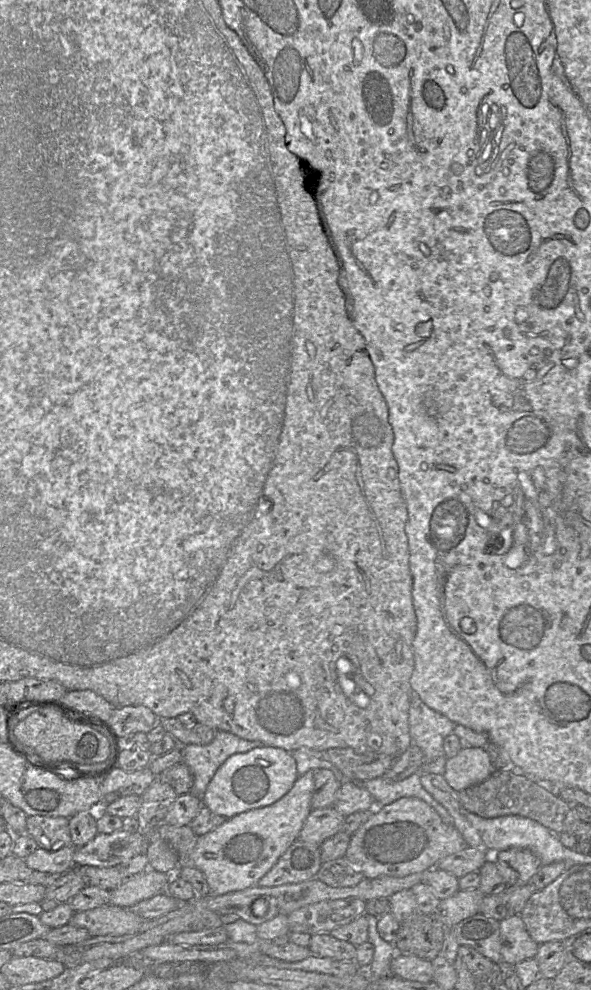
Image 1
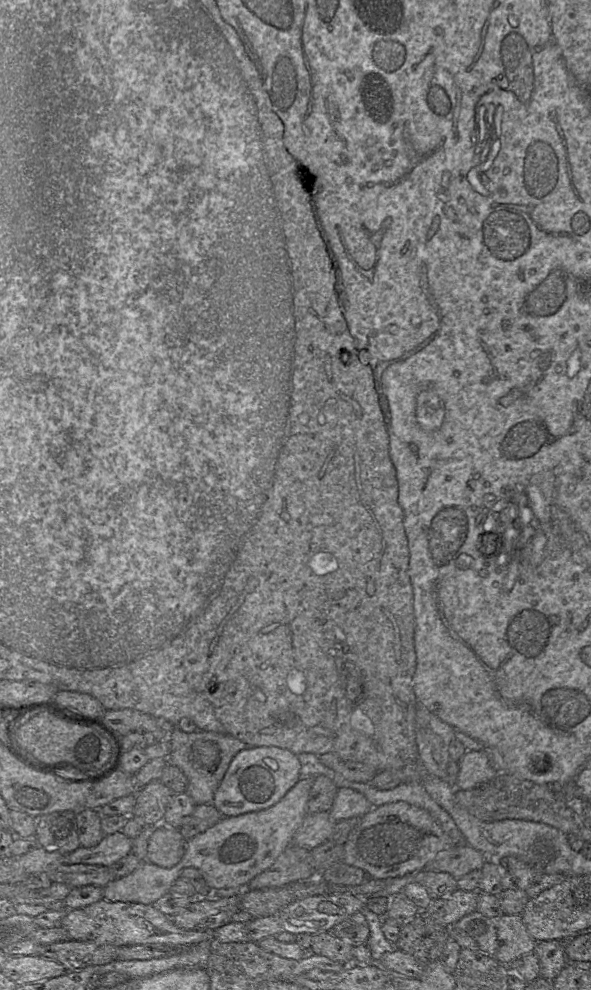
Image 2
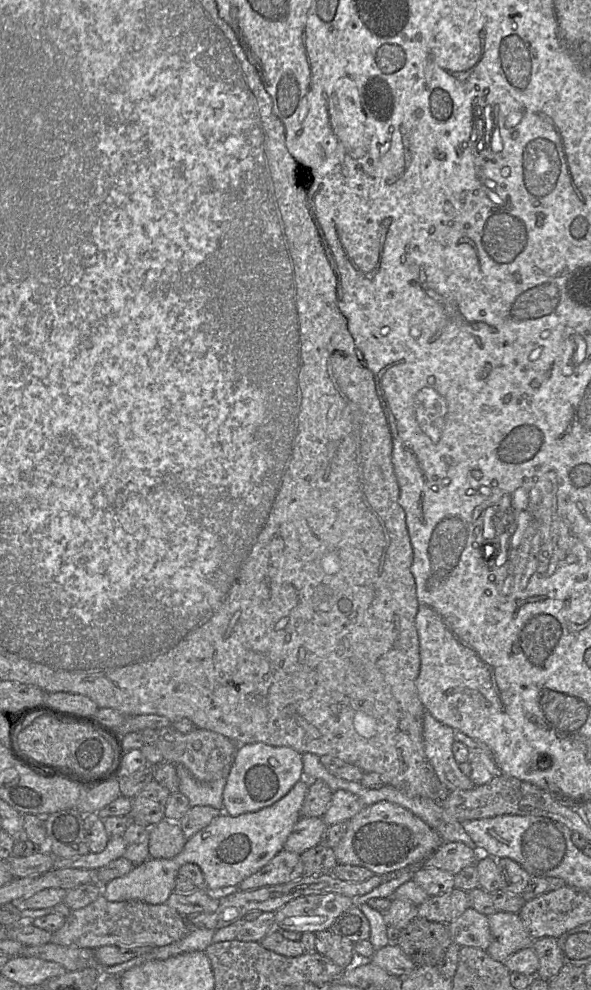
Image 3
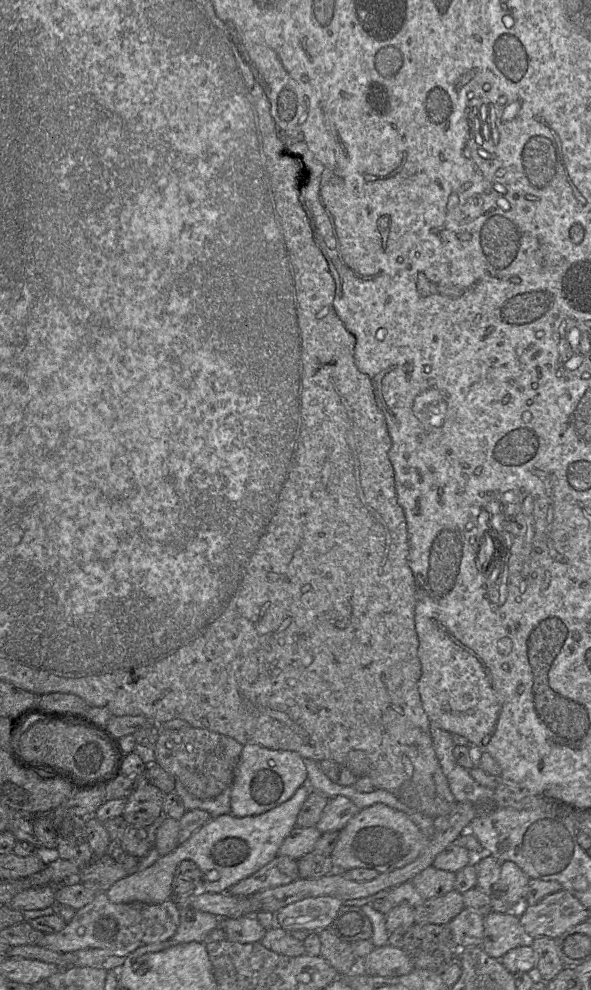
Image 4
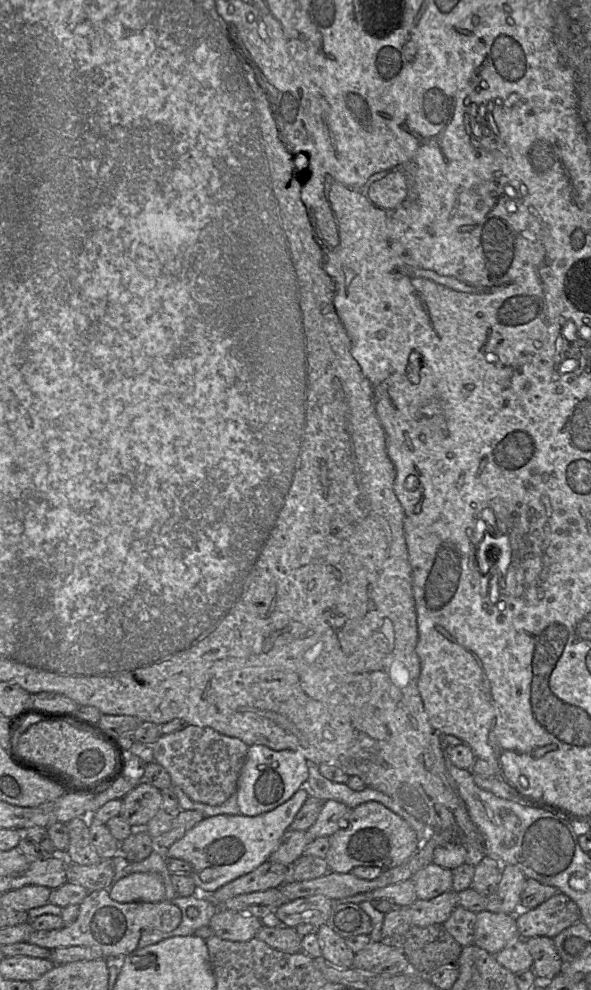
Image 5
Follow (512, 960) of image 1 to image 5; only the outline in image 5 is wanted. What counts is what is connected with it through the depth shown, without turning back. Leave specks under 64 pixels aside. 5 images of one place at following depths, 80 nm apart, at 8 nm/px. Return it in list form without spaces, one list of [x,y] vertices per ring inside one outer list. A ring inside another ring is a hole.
[[[487,910],[476,914],[473,944],[481,949],[495,955],[518,938],[515,915]]]

